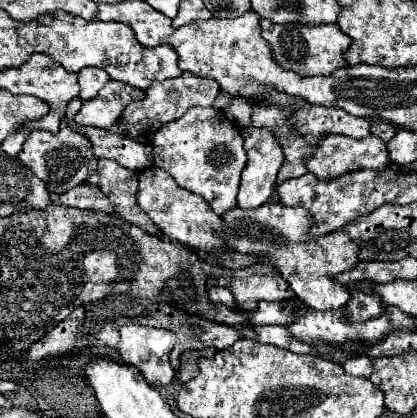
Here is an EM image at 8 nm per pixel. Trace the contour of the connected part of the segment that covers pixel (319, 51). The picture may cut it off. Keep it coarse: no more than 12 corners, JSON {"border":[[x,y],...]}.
{"border":[[260,20],[274,60],[300,76],[348,66],[338,24]]}

